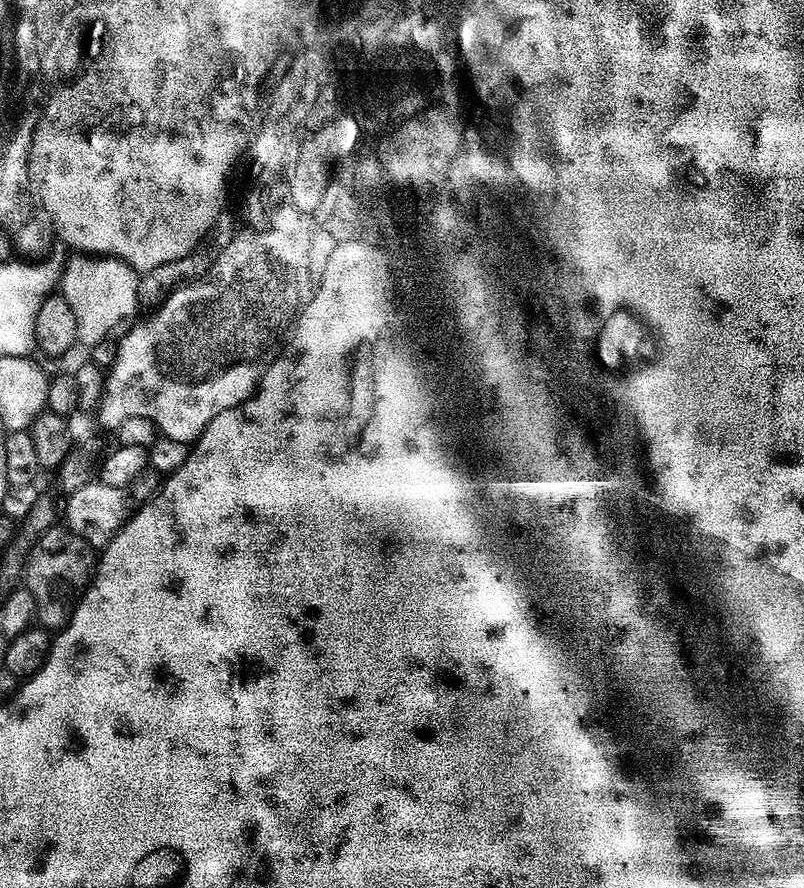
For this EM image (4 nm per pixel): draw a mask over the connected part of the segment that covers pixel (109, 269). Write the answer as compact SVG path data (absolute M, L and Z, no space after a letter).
M72 254L64 264L64 277L58 280L59 291L74 310L76 339L81 345L91 346L109 339L112 331L127 316L135 317L138 305L140 276L136 269L110 256Z

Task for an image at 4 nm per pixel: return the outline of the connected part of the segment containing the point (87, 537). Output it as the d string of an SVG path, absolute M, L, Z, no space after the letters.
M148 470L134 482L126 486L106 486L99 482L87 482L78 490L66 496L62 504L62 520L66 527L78 538L85 540L94 550L103 550L105 546L122 530L122 526L141 508L151 496L156 495L162 483L157 473Z

